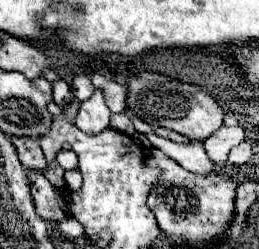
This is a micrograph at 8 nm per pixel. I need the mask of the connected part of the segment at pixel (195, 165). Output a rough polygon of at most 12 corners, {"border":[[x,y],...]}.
{"border":[[147,134],[149,142],[193,174],[215,170],[201,142],[179,144]]}

